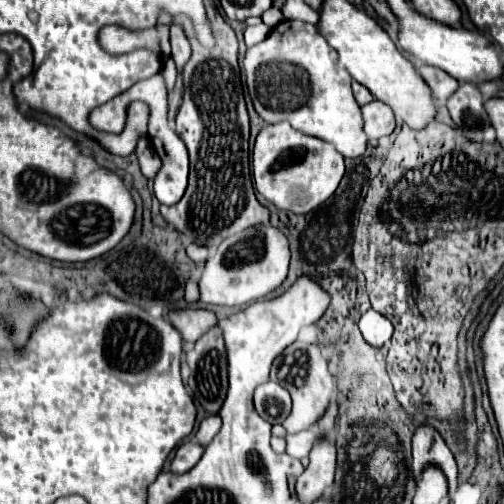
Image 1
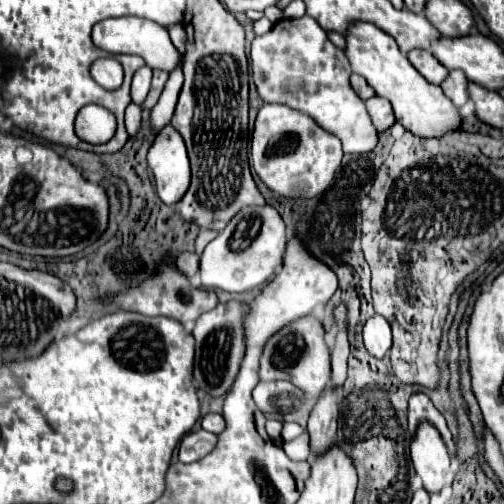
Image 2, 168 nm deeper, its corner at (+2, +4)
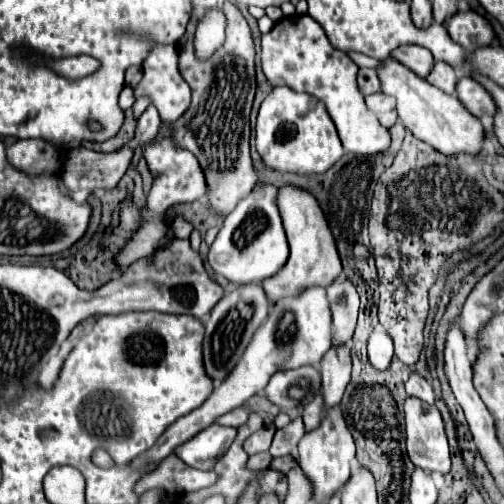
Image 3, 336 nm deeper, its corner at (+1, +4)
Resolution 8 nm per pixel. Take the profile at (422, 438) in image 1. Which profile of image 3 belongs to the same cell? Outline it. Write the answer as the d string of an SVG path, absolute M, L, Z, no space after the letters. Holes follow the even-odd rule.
M413 372L413 374L407 378L407 382L405 382L405 390L407 390L409 396L417 396L417 398L425 400L427 404L433 404L433 402L435 402L431 384L429 384L423 376L419 376L417 372Z

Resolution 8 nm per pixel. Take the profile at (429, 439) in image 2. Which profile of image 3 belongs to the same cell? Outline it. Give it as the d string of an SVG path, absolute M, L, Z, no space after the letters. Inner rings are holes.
M407 396L405 400L405 438L407 438L407 454L417 468L425 468L427 472L435 470L441 474L447 474L451 470L451 454L449 454L449 446L447 446L447 438L443 430L443 420L435 406L425 404L419 398Z

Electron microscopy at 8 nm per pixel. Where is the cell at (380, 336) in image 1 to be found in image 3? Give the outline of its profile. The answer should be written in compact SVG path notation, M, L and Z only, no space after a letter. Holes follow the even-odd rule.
M377 328L369 338L369 362L377 370L387 370L393 358L393 342L383 328Z

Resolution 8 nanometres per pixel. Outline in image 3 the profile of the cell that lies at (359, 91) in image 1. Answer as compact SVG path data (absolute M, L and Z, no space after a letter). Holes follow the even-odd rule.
M361 68L357 82L359 82L359 90L361 90L363 96L369 96L369 94L375 94L375 92L381 90L377 70L373 70L373 68Z

